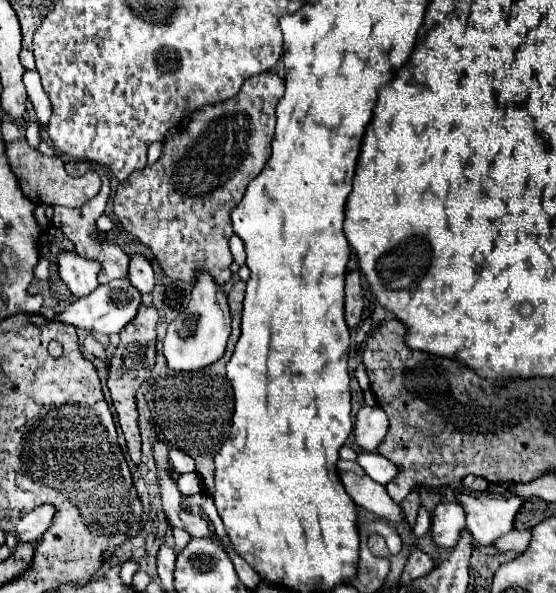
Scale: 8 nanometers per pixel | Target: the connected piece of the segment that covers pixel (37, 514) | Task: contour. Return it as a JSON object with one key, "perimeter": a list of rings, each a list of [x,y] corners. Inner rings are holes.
{"perimeter":[[[47,504],[23,514],[23,518],[17,524],[17,534],[19,534],[21,542],[37,542],[49,528],[53,514],[55,514],[55,510]]]}

